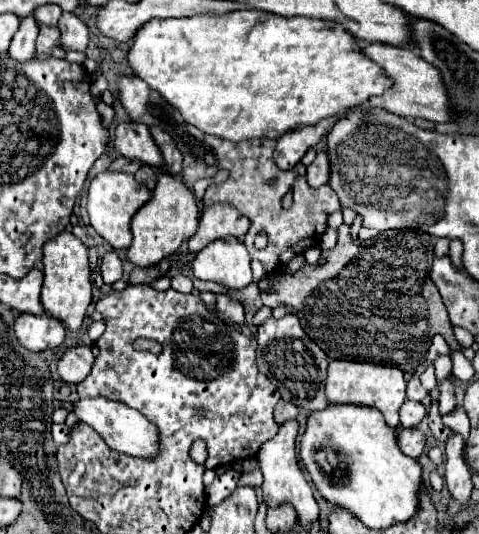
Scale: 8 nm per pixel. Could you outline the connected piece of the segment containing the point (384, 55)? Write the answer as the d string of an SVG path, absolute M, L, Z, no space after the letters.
M367 44L361 48L363 56L379 64L379 68L393 78L393 86L387 88L381 96L369 98L371 108L383 108L391 114L403 118L423 118L431 122L449 122L447 120L447 92L443 92L443 82L439 80L439 72L435 66L419 60L407 46L389 46L389 44Z

